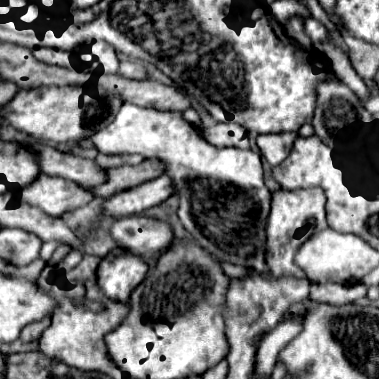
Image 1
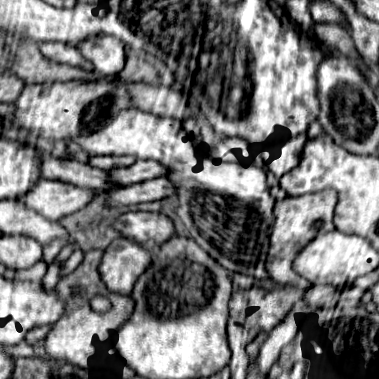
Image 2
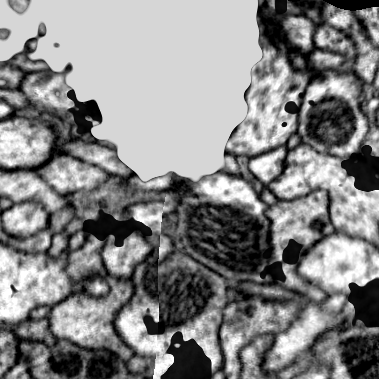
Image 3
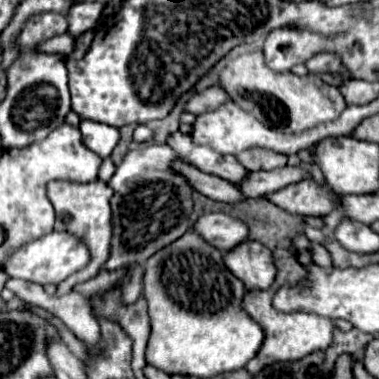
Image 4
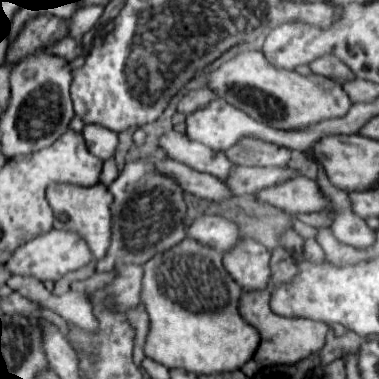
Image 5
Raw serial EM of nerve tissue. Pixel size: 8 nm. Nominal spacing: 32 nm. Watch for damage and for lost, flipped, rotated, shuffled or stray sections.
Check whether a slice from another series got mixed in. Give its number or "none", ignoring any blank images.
none

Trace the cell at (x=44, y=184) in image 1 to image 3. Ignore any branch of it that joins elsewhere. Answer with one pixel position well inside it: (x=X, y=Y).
(x=65, y=175)

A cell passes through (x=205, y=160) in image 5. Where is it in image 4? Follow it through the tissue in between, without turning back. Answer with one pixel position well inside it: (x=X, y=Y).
(x=203, y=159)

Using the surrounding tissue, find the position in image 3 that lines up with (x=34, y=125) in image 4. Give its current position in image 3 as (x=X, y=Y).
(x=329, y=139)

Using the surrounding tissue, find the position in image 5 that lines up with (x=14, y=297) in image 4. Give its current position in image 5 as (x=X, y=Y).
(x=14, y=295)

